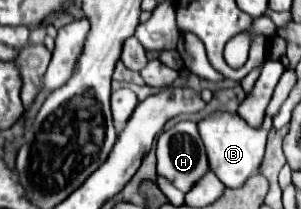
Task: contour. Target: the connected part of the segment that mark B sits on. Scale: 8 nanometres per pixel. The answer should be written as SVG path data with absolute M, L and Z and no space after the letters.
M214 112L202 122L198 122L200 136L206 146L210 170L226 184L226 188L240 188L252 174L258 172L264 160L268 130L272 128L272 118L265 115L262 128L250 128L238 114L228 112Z

